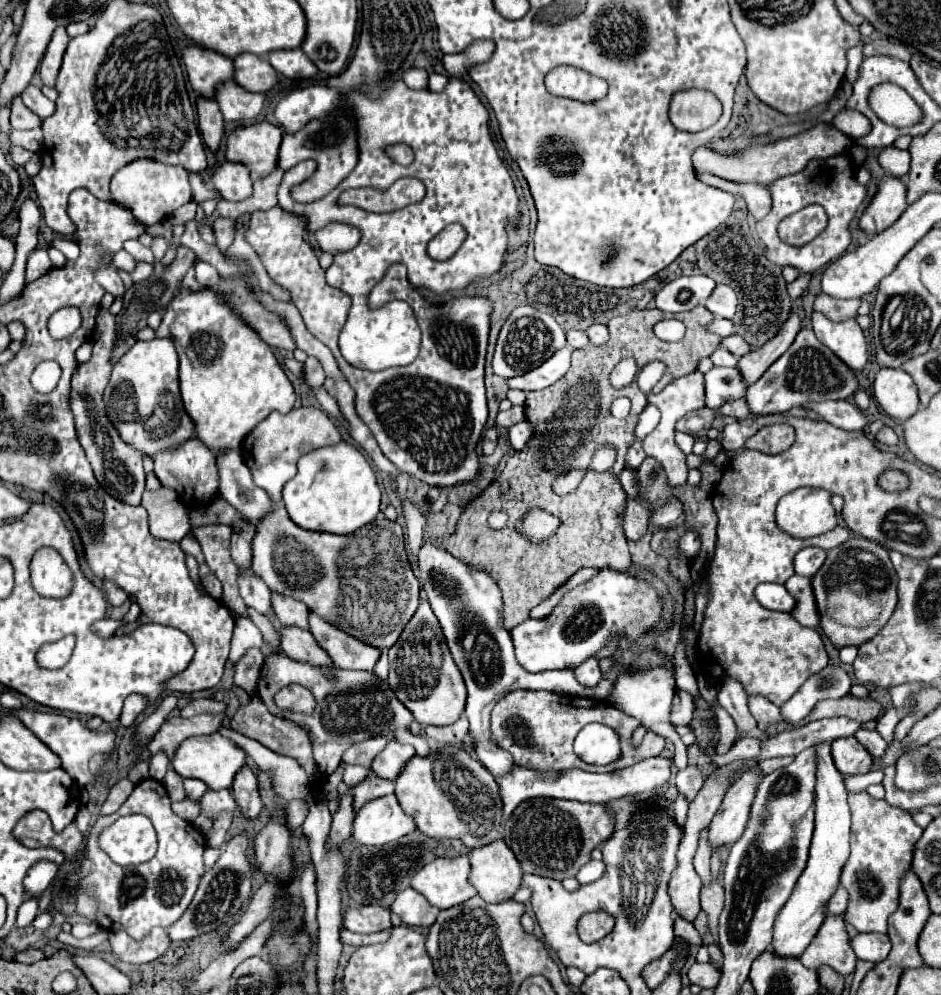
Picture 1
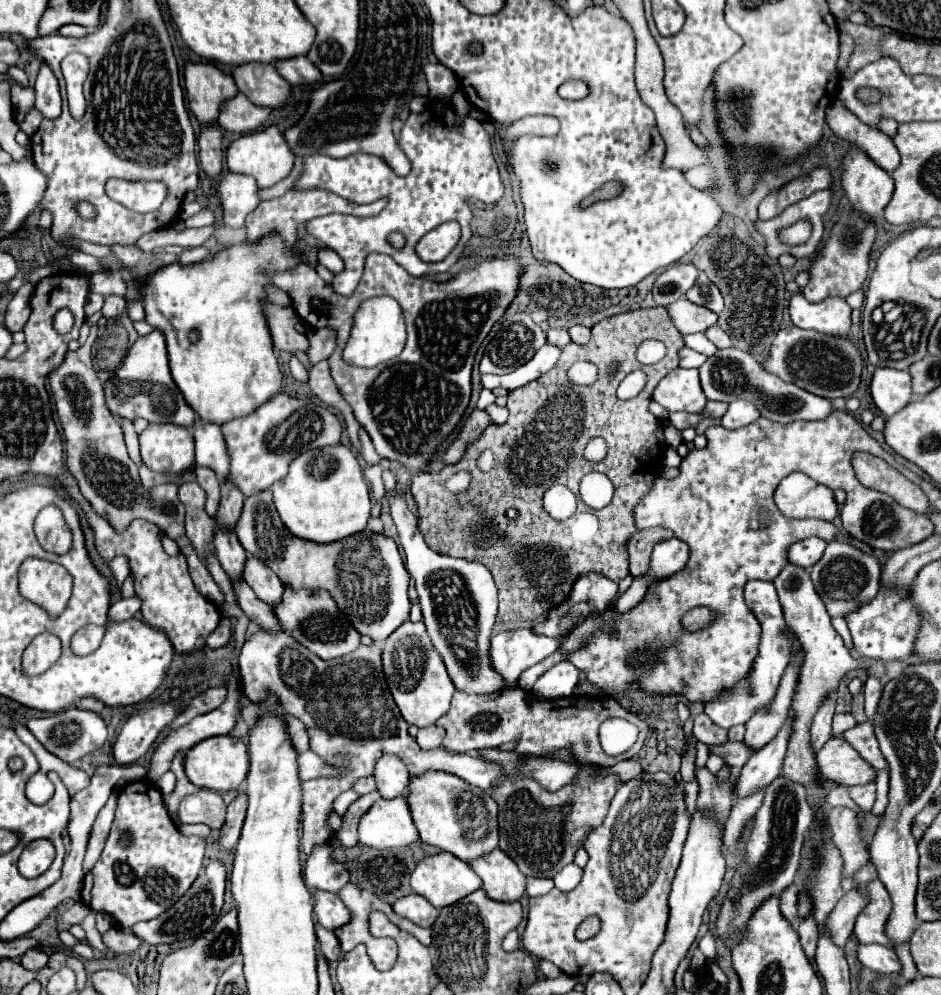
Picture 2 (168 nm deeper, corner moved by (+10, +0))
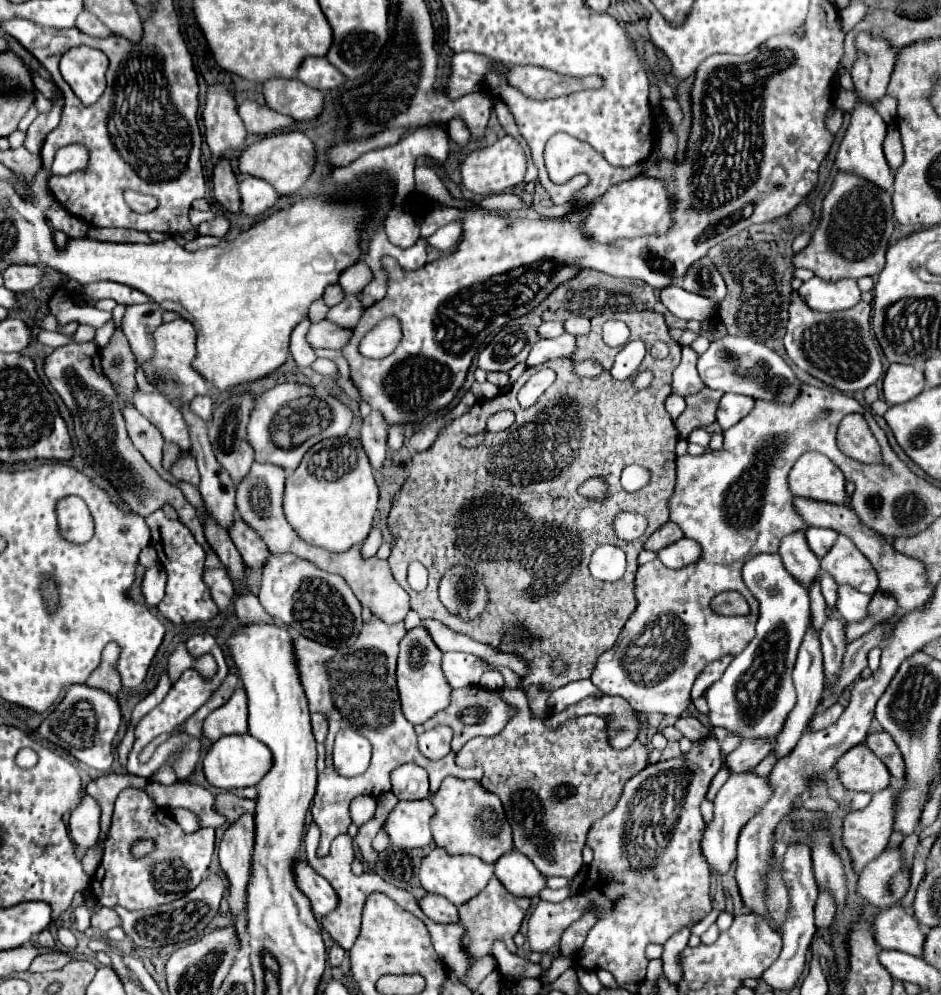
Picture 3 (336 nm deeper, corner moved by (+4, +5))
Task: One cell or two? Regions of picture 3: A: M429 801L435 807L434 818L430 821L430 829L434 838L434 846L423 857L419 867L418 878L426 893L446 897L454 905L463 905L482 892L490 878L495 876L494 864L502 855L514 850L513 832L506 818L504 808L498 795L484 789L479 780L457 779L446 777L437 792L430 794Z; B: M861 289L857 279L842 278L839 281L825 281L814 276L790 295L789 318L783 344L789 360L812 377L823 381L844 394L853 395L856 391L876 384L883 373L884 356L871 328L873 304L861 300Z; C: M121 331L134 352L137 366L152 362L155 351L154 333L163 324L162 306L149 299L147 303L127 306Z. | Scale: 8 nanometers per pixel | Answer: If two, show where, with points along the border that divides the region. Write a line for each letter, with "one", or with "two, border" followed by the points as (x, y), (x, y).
A: two, border (434, 846), (439, 846), (450, 854), (472, 854), (493, 866)
B: two, border (797, 289), (803, 300), (813, 310), (843, 310), (861, 300)
C: one

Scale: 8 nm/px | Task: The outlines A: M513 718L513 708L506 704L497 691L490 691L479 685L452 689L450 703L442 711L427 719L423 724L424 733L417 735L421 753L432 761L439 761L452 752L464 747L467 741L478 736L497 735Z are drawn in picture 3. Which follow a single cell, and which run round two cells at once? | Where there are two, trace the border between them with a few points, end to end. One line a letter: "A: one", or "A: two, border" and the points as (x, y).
A: two, border (426, 730), (437, 724), (446, 725), (452, 731), (451, 749)

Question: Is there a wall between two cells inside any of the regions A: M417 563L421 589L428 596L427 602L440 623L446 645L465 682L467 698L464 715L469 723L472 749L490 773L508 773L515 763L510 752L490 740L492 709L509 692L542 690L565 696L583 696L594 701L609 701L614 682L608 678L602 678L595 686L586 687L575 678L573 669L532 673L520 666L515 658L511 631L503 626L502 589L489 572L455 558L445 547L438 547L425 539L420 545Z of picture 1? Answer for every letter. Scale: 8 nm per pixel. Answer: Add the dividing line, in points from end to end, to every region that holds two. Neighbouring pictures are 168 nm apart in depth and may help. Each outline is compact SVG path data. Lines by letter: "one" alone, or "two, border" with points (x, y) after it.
A: one

